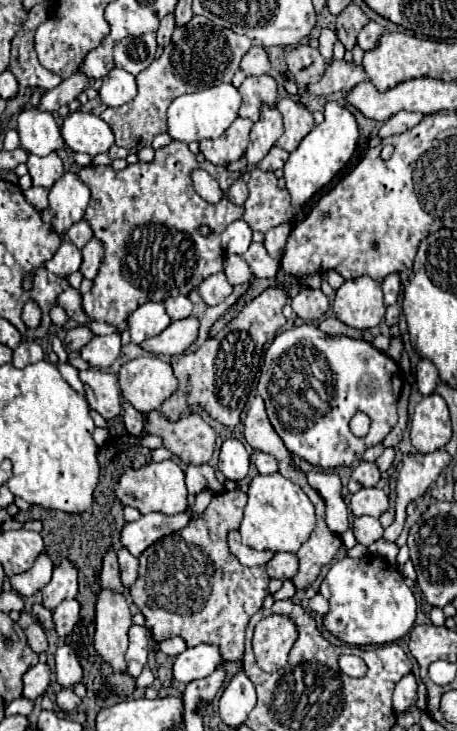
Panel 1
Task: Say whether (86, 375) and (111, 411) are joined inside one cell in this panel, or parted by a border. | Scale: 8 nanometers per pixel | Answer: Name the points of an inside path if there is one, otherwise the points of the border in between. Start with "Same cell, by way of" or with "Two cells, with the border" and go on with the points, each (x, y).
Same cell, by way of (113, 399)

